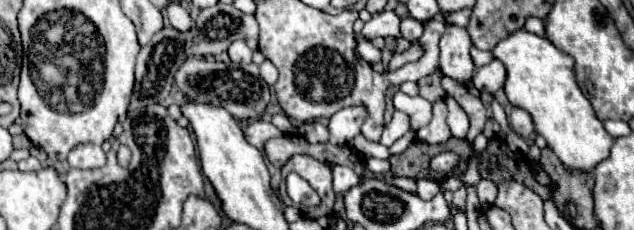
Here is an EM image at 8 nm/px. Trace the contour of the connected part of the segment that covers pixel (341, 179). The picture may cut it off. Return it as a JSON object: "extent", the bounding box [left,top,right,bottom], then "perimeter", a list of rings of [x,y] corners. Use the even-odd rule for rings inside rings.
{"extent":[332,166,360,194],"perimeter":[[[332,166],[332,176],[334,176],[334,192],[344,194],[352,186],[360,182],[360,178],[354,174],[352,168],[348,166]]]}

